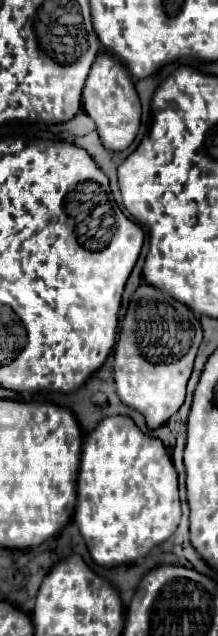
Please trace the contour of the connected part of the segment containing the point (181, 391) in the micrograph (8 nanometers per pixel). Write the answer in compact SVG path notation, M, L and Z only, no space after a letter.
M150 284L138 286L138 290L130 298L128 312L122 322L122 332L118 336L118 344L114 350L114 382L120 400L126 406L136 408L146 418L146 426L150 430L166 424L166 420L182 406L186 396L186 382L192 374L192 364L200 340L202 340L200 322L188 306L184 306L182 302L174 300L172 296L160 292Z

